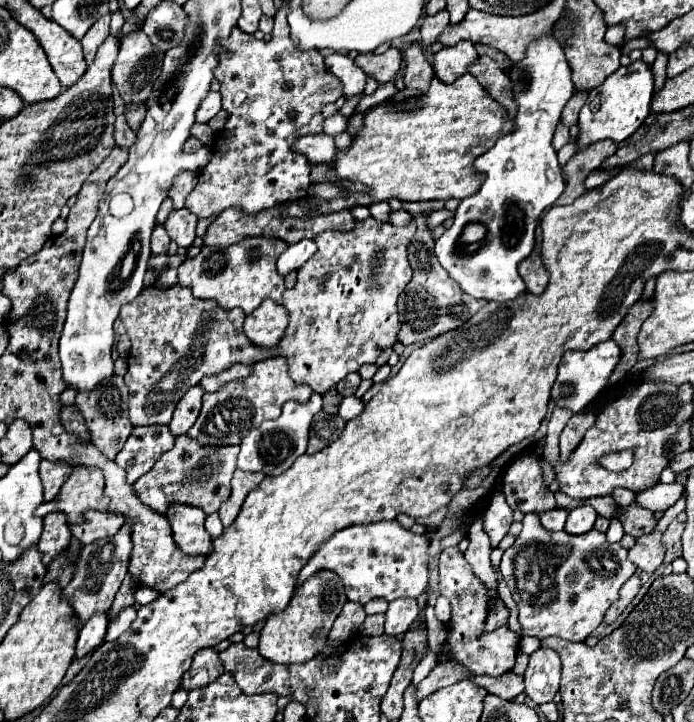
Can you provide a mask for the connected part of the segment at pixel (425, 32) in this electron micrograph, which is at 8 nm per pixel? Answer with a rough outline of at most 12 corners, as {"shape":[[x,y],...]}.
{"shape":[[446,10],[426,16],[420,26],[424,46],[430,48],[446,30]]}

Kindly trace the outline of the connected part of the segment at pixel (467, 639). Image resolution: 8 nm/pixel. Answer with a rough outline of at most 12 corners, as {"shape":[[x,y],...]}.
{"shape":[[458,548],[438,558],[452,604],[452,658],[470,674],[512,670],[516,634],[482,632],[486,590]]}

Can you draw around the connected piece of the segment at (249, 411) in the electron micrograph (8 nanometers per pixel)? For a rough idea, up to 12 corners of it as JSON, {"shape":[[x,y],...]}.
{"shape":[[284,356],[206,392],[188,430],[200,446],[240,444],[250,428],[310,400]]}

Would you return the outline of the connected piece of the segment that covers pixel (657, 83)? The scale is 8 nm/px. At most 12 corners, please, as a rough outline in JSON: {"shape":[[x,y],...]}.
{"shape":[[659,52],[652,64],[654,90],[666,81],[668,54]]}

